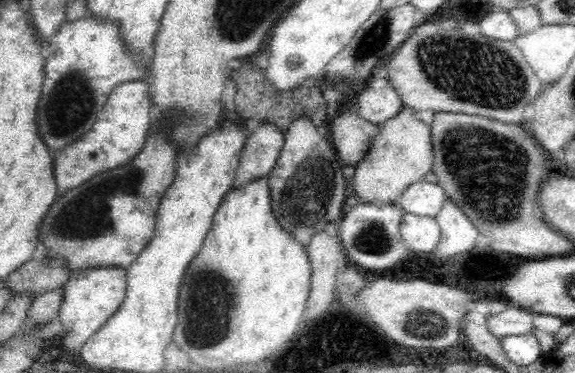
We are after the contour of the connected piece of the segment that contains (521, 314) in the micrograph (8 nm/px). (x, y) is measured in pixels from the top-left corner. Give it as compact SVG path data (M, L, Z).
M508 306L502 312L485 319L486 330L497 339L531 333L533 325L530 313L521 307Z

